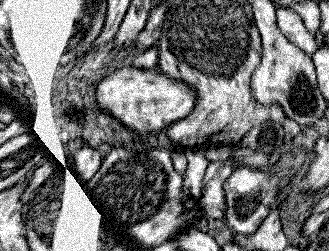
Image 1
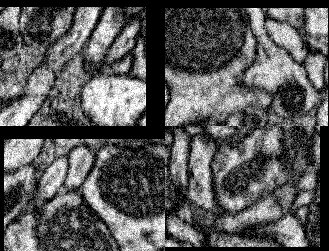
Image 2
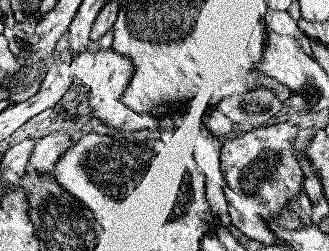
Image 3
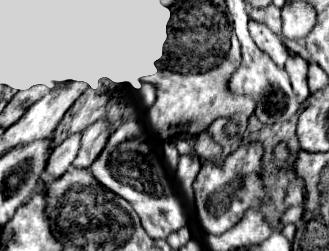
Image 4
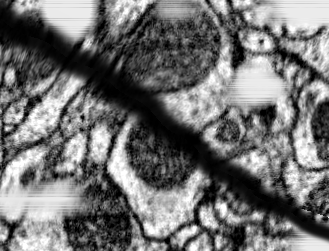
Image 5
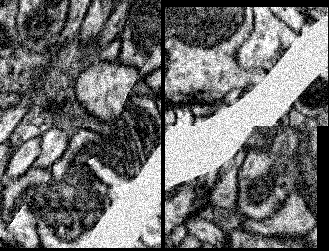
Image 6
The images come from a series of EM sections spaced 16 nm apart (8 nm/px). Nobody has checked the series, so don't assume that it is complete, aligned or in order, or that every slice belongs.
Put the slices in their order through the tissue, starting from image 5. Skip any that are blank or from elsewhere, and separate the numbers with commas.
5, 3, 2, 4, 6, 1

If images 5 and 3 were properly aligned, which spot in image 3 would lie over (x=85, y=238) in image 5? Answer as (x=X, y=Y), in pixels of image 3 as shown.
(x=55, y=249)

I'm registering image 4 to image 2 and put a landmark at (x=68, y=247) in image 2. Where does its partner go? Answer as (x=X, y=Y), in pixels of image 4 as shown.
(x=87, y=221)

